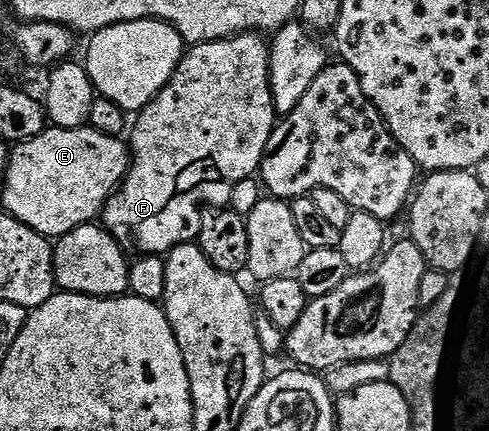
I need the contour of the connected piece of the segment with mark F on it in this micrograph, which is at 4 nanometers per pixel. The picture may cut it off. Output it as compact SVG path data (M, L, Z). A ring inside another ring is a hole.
M249 32L247 34L234 34L230 38L214 40L213 42L197 42L185 53L184 59L178 64L174 76L158 92L158 96L146 109L135 115L136 123L131 123L130 134L130 165L128 174L124 177L118 187L108 198L104 205L102 225L108 233L116 237L116 241L125 248L133 246L141 255L167 256L175 246L181 246L187 242L196 242L200 236L200 229L204 223L205 211L209 208L224 208L228 206L230 192L234 192L234 184L242 184L242 180L253 177L259 171L260 162L264 159L264 149L270 140L273 130L276 129L278 115L274 108L274 100L270 92L268 76L268 51L269 43L264 42L259 33Z

